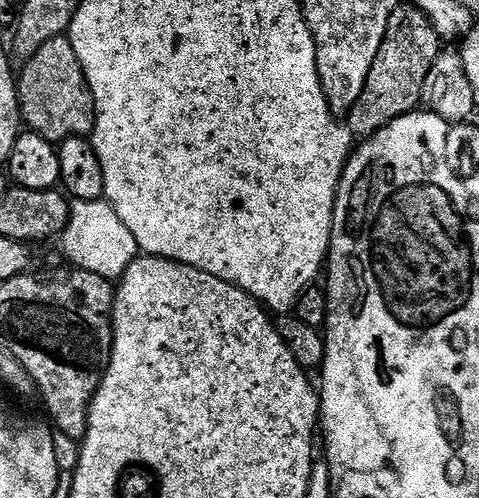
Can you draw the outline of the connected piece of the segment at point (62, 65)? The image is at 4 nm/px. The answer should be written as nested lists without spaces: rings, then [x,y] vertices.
[[[64,35],[56,37],[26,59],[23,66],[25,69],[22,72],[20,69],[17,76],[17,97],[28,131],[38,132],[44,140],[54,142],[76,136],[92,137],[97,124],[97,107],[71,42]]]

